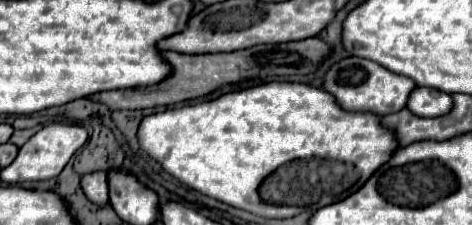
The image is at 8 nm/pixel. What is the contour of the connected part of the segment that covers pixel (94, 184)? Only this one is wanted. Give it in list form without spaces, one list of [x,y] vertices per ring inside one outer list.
[[[90,172],[82,176],[82,190],[94,204],[108,204],[108,180],[106,172]]]

